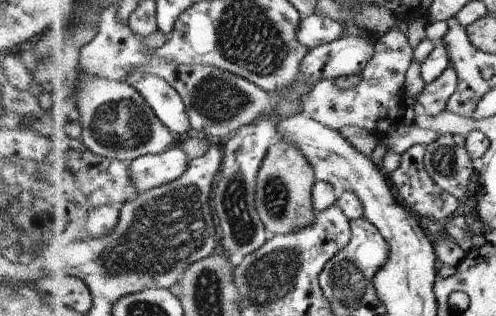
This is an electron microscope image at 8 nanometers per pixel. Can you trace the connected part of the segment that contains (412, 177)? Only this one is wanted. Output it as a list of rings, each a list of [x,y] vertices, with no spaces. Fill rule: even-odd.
[[[414,145],[410,150],[406,150],[401,154],[400,165],[391,174],[387,175],[396,196],[402,202],[406,202],[406,206],[418,214],[420,218],[426,217],[433,221],[435,228],[435,220],[444,220],[444,218],[452,217],[456,208],[458,208],[458,199],[452,196],[450,192],[442,190],[440,185],[437,185],[430,175],[427,173],[424,164],[424,156],[426,153],[425,145]]]

